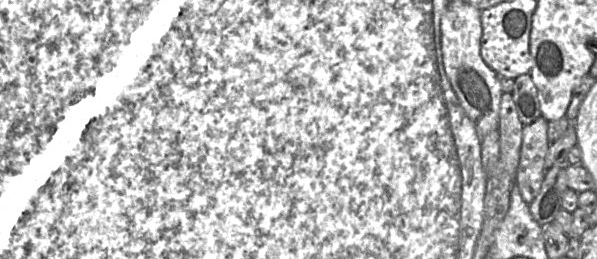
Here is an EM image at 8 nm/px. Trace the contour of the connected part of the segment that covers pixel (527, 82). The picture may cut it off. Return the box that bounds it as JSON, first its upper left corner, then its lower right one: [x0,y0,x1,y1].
[511,74,541,126]

